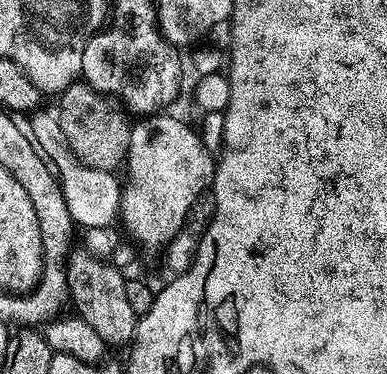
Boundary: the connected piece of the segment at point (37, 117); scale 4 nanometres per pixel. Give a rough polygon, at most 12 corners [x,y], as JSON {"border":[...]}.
{"border":[[61,107],[31,113],[77,227],[104,228],[121,209],[121,179],[76,160]]}

